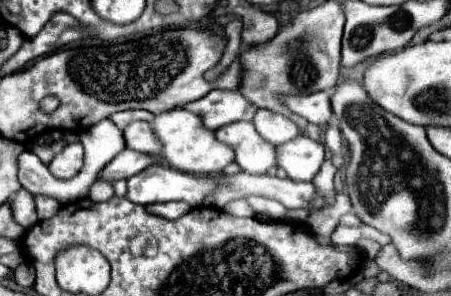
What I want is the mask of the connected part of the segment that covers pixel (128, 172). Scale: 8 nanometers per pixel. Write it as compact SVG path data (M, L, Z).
M126 148L112 162L108 162L108 166L104 166L104 170L100 172L100 178L106 182L130 178L152 164L154 164L154 160L150 156L140 156L138 152L128 152L128 148Z

